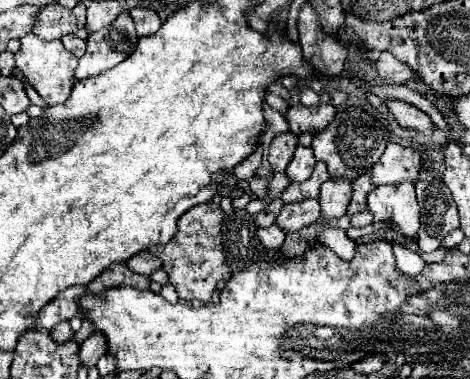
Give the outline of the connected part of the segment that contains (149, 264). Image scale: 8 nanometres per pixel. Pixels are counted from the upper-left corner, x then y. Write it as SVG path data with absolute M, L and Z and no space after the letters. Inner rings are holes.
M148 250L138 252L126 264L128 264L128 268L132 268L136 274L142 274L142 276L150 276L152 272L156 272L156 270L162 268L162 260L156 258L156 256L152 256Z

